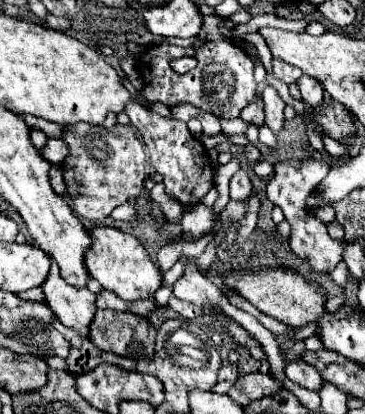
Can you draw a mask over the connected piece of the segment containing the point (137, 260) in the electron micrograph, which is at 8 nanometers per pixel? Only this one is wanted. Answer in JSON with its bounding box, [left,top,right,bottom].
[86,225,162,301]

